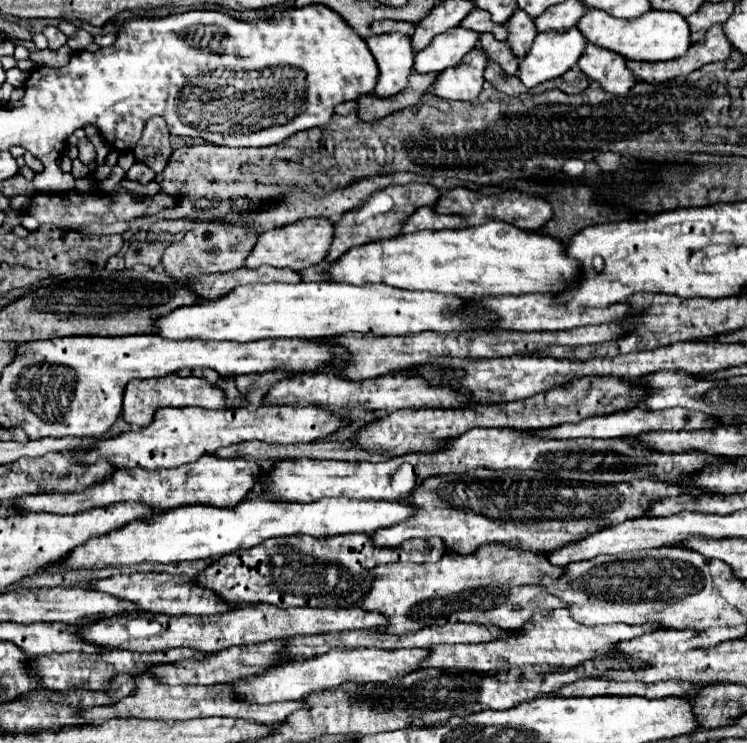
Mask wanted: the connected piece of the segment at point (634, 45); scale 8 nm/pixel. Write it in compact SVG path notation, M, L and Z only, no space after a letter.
M587 9L585 15L577 21L577 29L583 33L587 43L615 51L621 57L631 61L669 61L681 57L691 45L689 25L685 17L669 11L655 11L655 9L635 19L615 19L615 17L607 17L607 13L601 13L599 9L595 11Z

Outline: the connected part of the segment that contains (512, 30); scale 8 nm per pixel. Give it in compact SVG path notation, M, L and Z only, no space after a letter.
M517 9L511 15L511 19L507 21L507 29L509 29L509 35L507 35L505 43L509 45L509 49L513 51L515 57L523 59L527 55L527 51L531 49L531 43L537 35L533 19L527 17L527 13L523 13L521 9Z

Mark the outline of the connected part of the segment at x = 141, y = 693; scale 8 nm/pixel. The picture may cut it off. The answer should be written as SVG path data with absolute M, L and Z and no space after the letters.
M143 673L135 677L135 693L115 705L99 707L99 709L87 709L83 713L83 719L91 725L101 725L103 721L111 717L139 717L139 719L197 719L197 717L231 717L246 719L265 725L279 725L287 721L287 717L297 709L309 709L303 701L281 701L281 703L249 703L235 699L235 693L231 687L225 685L213 685L213 687L193 687L193 685L161 685L151 675Z

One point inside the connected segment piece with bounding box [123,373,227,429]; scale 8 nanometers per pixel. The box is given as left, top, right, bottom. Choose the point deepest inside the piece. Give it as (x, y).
(142, 398)

